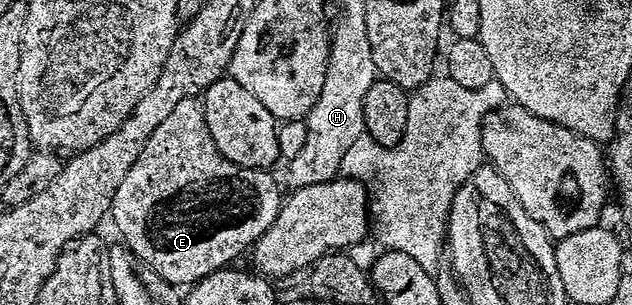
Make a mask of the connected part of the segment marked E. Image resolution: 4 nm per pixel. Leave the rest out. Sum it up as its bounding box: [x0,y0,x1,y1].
[110,97,282,285]

